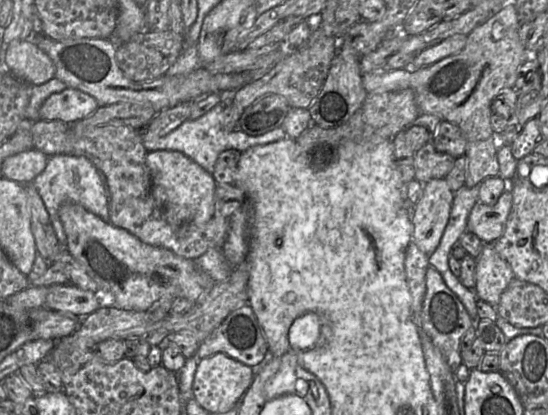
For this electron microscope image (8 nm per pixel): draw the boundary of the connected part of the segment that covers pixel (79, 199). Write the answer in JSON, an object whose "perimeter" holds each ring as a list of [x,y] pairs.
{"perimeter":[[[67,154],[52,155],[48,158],[44,170],[31,183],[44,202],[56,237],[62,246],[66,245],[67,238],[58,211],[64,202],[77,203],[108,222],[107,190],[98,170],[87,157]]]}

